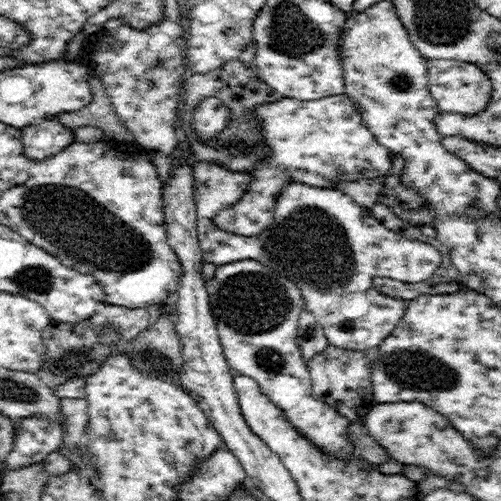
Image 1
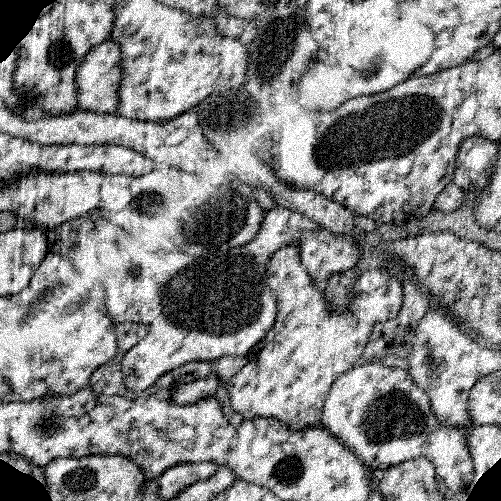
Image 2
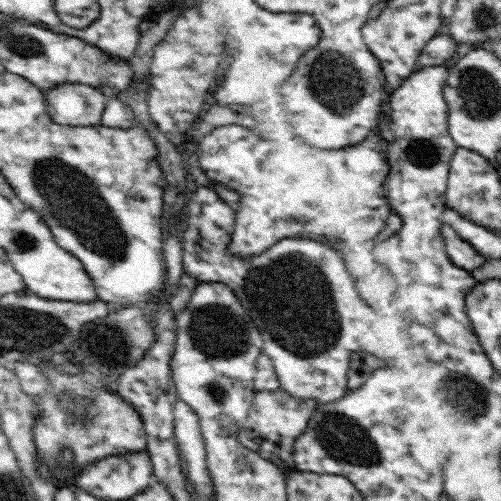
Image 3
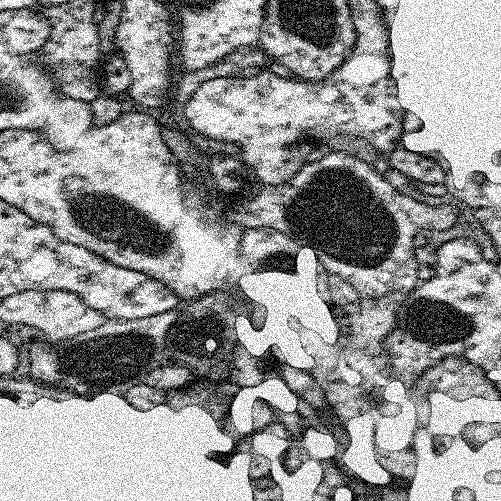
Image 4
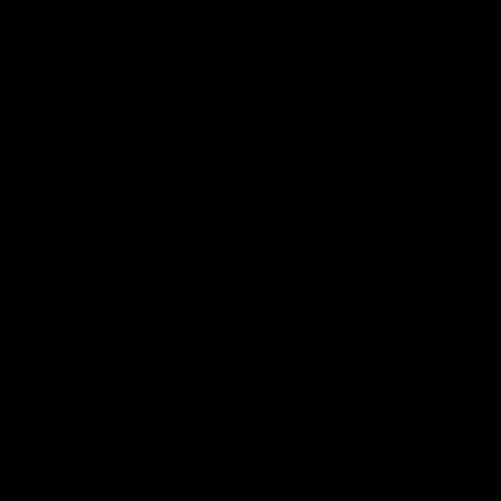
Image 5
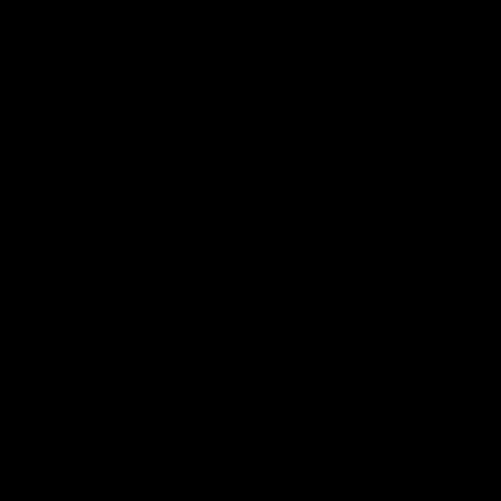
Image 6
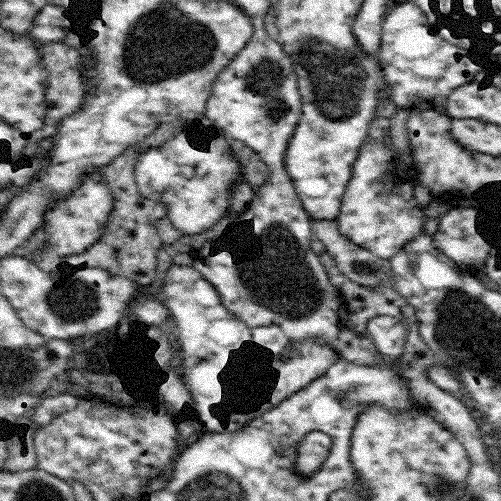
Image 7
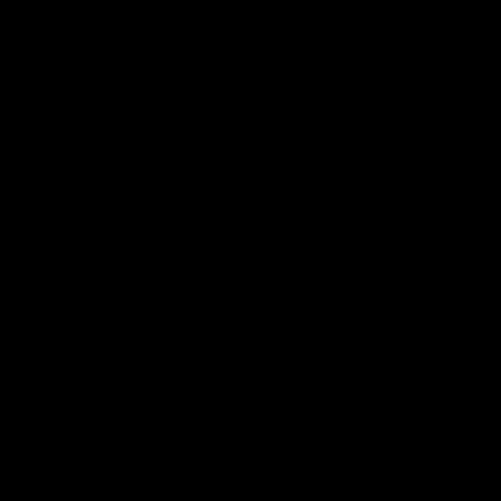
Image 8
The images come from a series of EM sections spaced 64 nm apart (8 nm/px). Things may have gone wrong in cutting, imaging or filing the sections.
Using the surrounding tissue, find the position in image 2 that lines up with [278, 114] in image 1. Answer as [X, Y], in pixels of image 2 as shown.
[343, 354]

